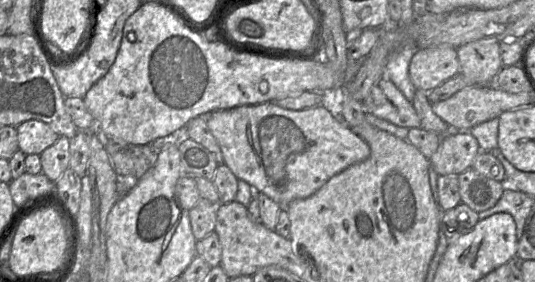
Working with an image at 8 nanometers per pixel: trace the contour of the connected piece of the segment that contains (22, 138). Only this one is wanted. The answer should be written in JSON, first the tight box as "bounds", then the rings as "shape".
{"bounds":[16,120,60,155],"shape":[[[27,120],[16,128],[19,149],[26,155],[40,155],[60,137],[50,125],[40,120]]]}

